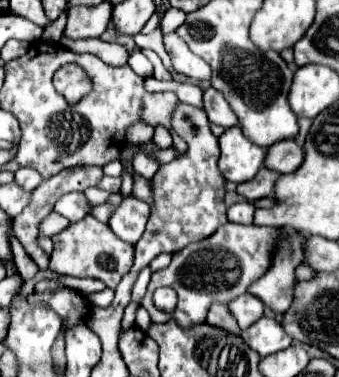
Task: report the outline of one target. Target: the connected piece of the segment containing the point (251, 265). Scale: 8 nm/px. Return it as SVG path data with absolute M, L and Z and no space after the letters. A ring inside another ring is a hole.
M228 221L208 239L190 243L182 251L176 251L166 269L152 273L146 297L140 305L150 313L154 323L166 323L174 319L184 329L202 325L206 323L208 309L214 303L224 303L240 297L256 279L260 279L270 269L272 255L280 241L280 235L284 235L284 231L276 227L260 227L254 223L240 225ZM158 287L172 287L178 293L178 305L172 313L164 313L154 305L152 293Z

